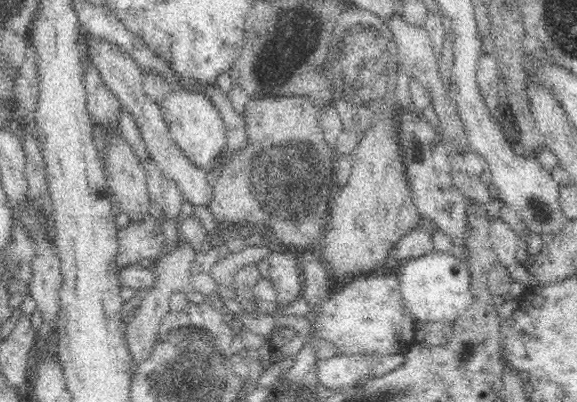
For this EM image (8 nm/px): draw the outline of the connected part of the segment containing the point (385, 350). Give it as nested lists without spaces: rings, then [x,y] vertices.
[[[392,274],[374,276],[374,278],[361,278],[361,275],[343,284],[337,291],[331,291],[327,299],[320,305],[315,316],[316,337],[328,342],[332,348],[329,355],[333,357],[394,357],[396,354],[406,354],[414,341],[414,332],[417,327],[404,301],[402,301],[398,277]]]

